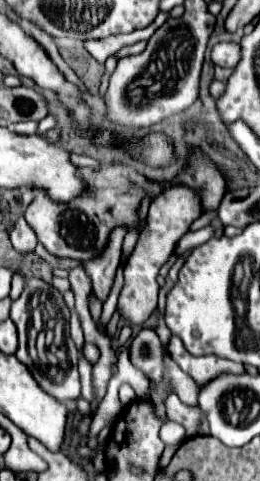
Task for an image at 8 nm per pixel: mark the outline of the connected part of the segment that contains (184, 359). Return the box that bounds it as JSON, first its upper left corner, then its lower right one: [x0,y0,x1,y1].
[167,336,243,386]

